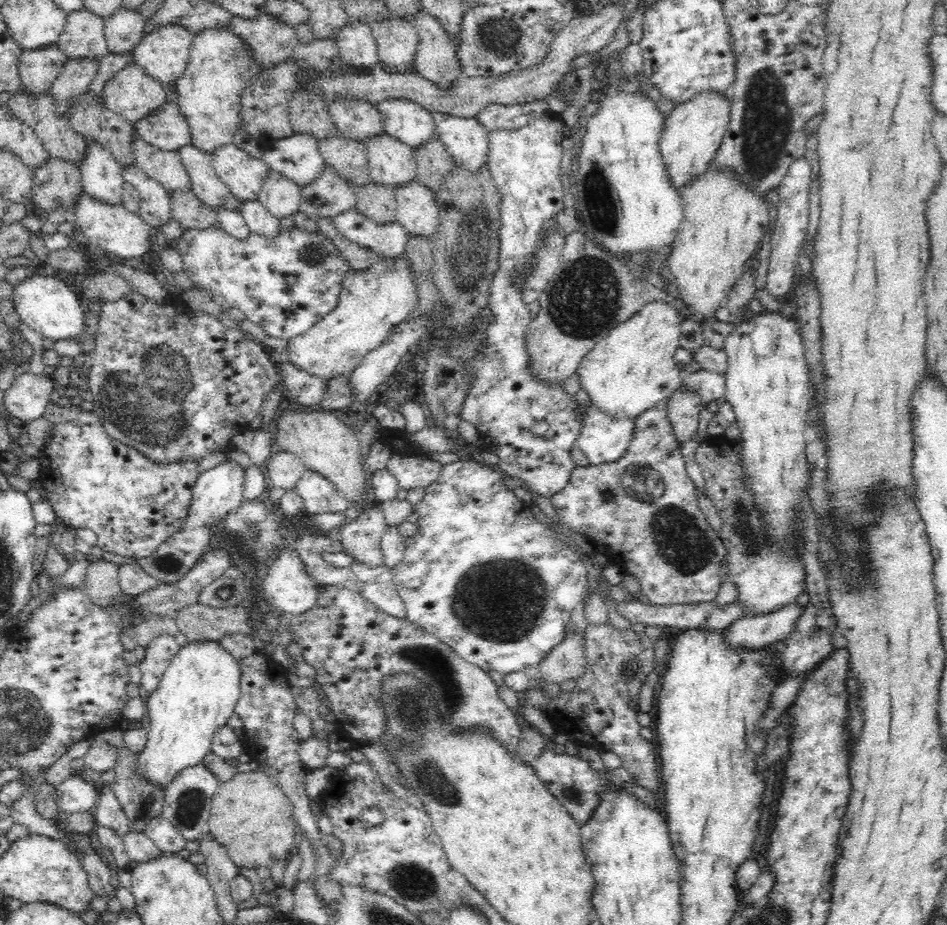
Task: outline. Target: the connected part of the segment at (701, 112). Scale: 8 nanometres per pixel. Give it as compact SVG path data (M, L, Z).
M702 92L684 104L673 107L662 126L658 151L666 166L672 185L679 190L690 182L704 176L717 154L728 128L731 114L731 99L720 92Z

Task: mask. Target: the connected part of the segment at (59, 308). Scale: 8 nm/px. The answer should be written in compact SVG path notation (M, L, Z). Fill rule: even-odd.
M35 271L32 276L12 286L13 307L21 323L40 333L43 338L59 341L74 339L82 344L87 330L86 318L79 307L81 295L75 285L66 282L58 275L40 274Z

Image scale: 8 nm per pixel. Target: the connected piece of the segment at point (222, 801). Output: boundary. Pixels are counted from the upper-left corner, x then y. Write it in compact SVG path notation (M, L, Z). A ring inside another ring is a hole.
M265 771L239 772L224 783L220 783L212 798L209 818L210 835L214 841L226 847L226 854L234 861L237 870L240 868L268 867L275 860L289 858L289 851L297 846L299 835L294 822L294 806L290 803L278 781L274 781Z

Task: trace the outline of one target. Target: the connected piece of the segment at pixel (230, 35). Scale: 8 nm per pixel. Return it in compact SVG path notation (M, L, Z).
M231 27L204 30L193 38L190 60L186 64L182 77L176 80L174 91L178 95L176 102L180 112L190 125L191 143L194 147L213 156L217 148L232 143L232 136L241 129L241 95L249 86L250 80L261 73L261 68L257 66L255 57L251 56L249 45Z

